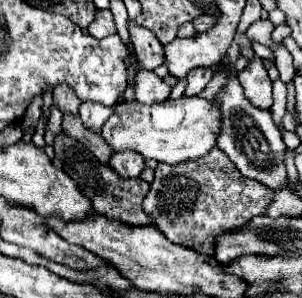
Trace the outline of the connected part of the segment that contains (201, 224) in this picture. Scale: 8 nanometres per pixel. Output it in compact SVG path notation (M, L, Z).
M216 147L196 161L182 161L178 165L158 163L154 173L154 183L142 201L146 215L152 217L154 227L172 243L180 243L204 255L214 255L216 237L238 231L252 217L264 215L274 199L272 189L242 177L230 159Z

